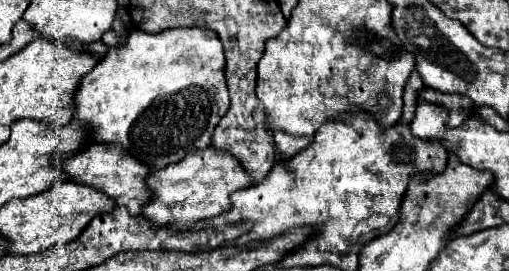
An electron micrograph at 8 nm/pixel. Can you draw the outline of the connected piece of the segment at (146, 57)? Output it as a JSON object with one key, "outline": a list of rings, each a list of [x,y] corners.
{"outline":[[[180,27],[156,35],[132,31],[124,45],[112,47],[108,55],[82,77],[74,95],[74,121],[86,125],[90,141],[118,143],[128,155],[150,167],[150,171],[160,171],[184,159],[188,153],[210,145],[214,127],[230,107],[224,65],[222,43],[210,29]]]}

